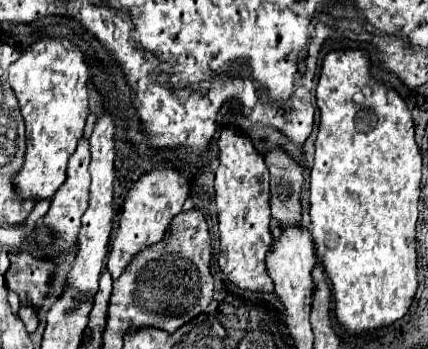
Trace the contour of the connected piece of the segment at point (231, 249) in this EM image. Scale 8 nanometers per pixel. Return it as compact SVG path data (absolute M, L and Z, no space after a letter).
M224 126L220 140L220 166L216 170L216 208L220 252L218 266L222 274L238 288L248 292L272 292L274 284L266 270L266 254L270 252L270 182L264 158L254 150L250 138L240 136L234 126Z

